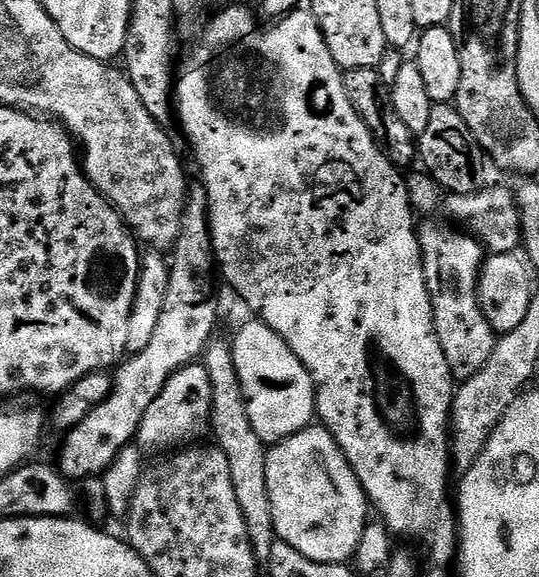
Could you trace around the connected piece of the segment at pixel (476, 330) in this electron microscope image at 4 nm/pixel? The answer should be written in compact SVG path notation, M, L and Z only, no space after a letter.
M437 221L422 222L417 233L433 306L433 324L454 380L473 379L475 373L487 365L487 357L491 357L499 338L483 313L477 292L481 288L481 269L485 265L487 251L476 235L448 222L433 222Z

